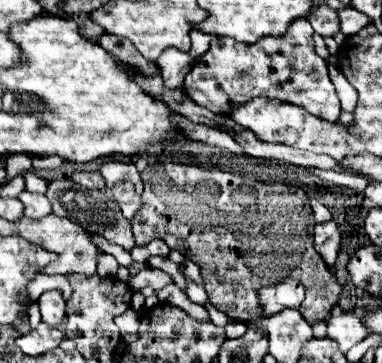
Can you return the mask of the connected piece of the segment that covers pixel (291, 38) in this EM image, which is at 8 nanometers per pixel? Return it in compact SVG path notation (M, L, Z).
M296 18L282 36L260 38L256 44L236 42L234 38L214 38L210 50L200 56L184 80L184 92L202 108L214 114L230 114L232 106L240 106L256 96L276 98L296 104L310 114L336 122L340 116L340 100L328 78L326 62L314 54L312 26L304 18Z

